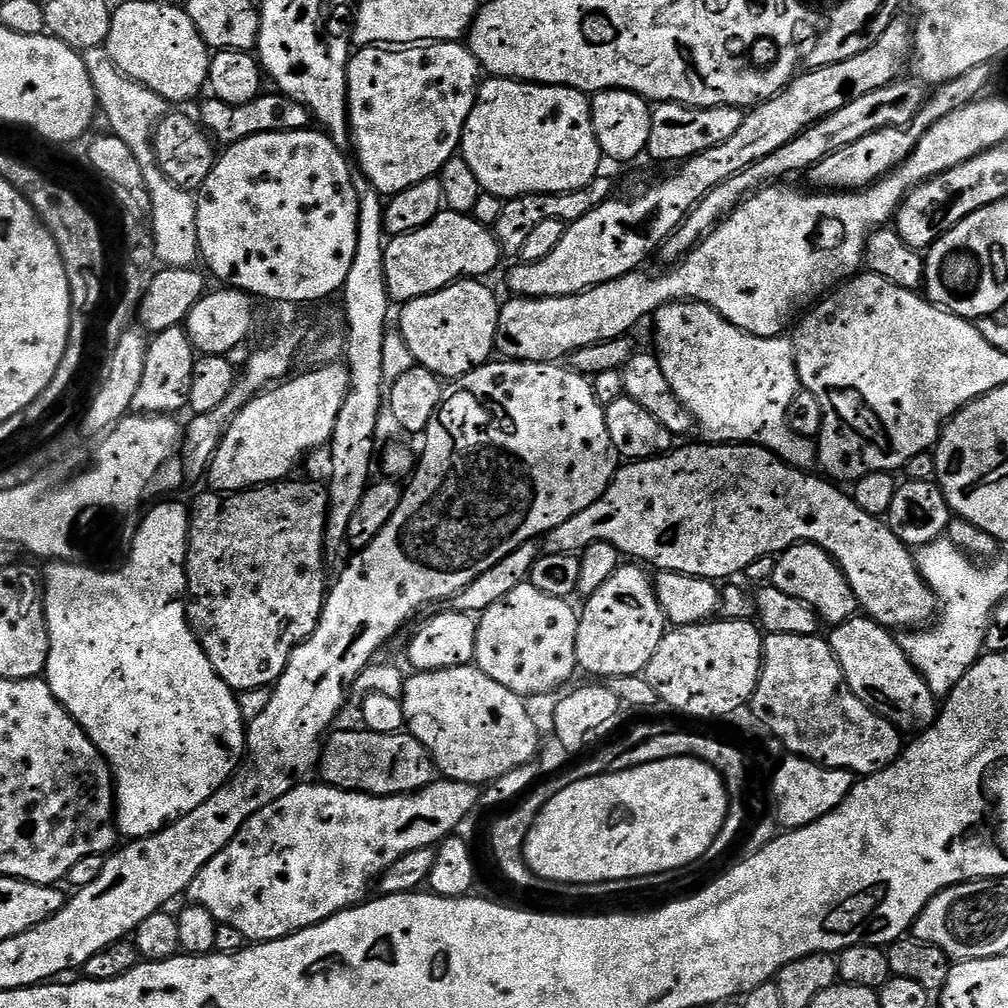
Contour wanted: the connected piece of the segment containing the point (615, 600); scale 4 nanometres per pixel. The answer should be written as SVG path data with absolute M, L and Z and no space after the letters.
M636 562L621 563L616 573L583 601L576 647L576 663L581 673L589 672L592 678L639 676L650 658L654 658L654 650L658 650L658 642L662 642L666 631L666 617L656 596L653 577L643 570Z

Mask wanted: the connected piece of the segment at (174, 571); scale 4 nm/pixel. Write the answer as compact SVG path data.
M168 498L165 504L156 504L152 509L149 507L143 513L140 527L136 530L136 536L130 541L132 548L128 552L128 561L121 566L117 572L99 572L99 567L89 566L83 562L52 562L47 565L48 573L45 571L42 576L42 587L44 589L44 613L46 614L46 622L48 623L48 637L50 638L50 650L48 651L48 661L44 667L44 676L48 681L50 690L54 694L54 698L58 698L67 712L78 722L78 726L82 726L84 733L90 738L90 742L94 742L94 746L104 755L105 762L112 767L112 779L114 781L114 795L116 797L116 827L119 835L132 840L141 840L143 836L153 836L156 832L164 829L164 825L172 823L174 820L181 820L186 814L190 814L190 810L194 810L198 806L202 806L202 802L206 802L206 798L212 795L225 784L226 781L232 779L232 773L240 767L242 757L246 751L246 721L240 713L240 701L237 693L232 691L232 687L226 682L222 682L222 678L210 666L210 658L206 658L206 654L202 650L202 646L197 642L196 635L192 632L192 627L188 624L188 614L186 611L186 589L188 587L188 577L186 575L186 565L188 563L188 525L190 523L190 508L186 503L179 504L178 501L172 500L176 498Z

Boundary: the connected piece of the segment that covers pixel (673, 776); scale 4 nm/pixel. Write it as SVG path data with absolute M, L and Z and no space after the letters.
M679 756L678 758L666 758L662 762L650 762L637 768L627 768L621 772L611 770L603 772L594 778L573 779L566 790L554 794L550 802L538 814L534 826L528 832L528 837L524 843L524 861L530 866L530 870L541 882L548 880L552 886L563 886L565 884L608 884L617 880L638 880L646 874L658 874L666 870L674 870L678 866L686 866L698 858L707 856L714 838L722 830L722 826L728 817L730 801L728 799L728 788L724 784L724 779L716 768L711 768L704 760L696 760L693 756Z

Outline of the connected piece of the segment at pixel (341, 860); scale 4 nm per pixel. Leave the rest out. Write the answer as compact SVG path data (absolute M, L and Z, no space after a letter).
M447 778L433 779L431 784L427 784L426 787L417 792L406 792L397 796L370 796L367 792L348 792L344 788L331 788L329 784L323 782L304 783L308 782L297 783L296 787L291 788L286 794L282 794L282 798L270 802L270 806L262 806L262 810L255 812L244 823L242 830L238 830L236 837L221 852L214 854L214 858L210 858L210 862L206 862L206 866L202 866L202 870L198 870L194 882L190 882L188 887L186 896L191 903L201 904L203 908L210 910L210 914L214 914L217 924L234 926L234 930L238 930L238 934L242 934L245 941L263 942L286 938L298 930L309 928L334 914L338 914L344 908L361 903L369 895L368 887L371 884L373 887L374 881L383 876L394 862L402 859L406 854L410 854L410 850L430 848L439 845L440 841L448 839L459 829L456 827L475 810L476 804L478 808L482 800L482 792L477 785Z

